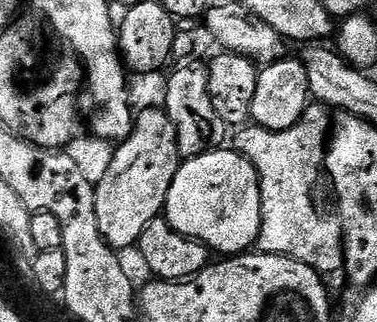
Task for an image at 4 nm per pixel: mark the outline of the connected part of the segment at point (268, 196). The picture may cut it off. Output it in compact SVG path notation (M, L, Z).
M310 104L302 119L287 130L272 132L253 124L233 135L232 146L256 168L262 193L262 227L256 243L259 254L279 254L308 264L317 274L329 276L345 267L342 223L333 213L321 214L310 186L318 182L326 161L332 114L325 105Z

